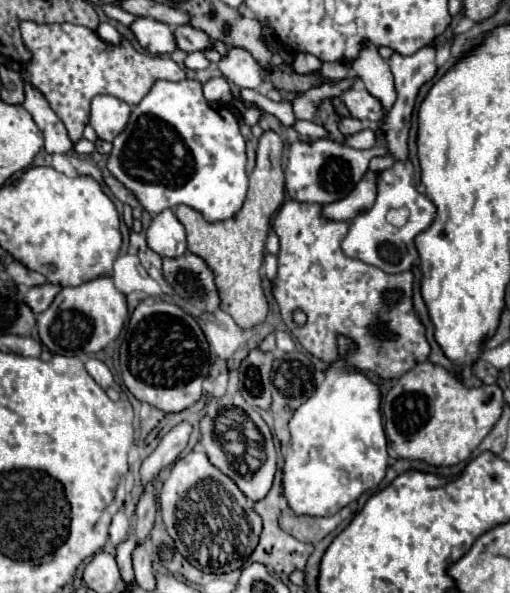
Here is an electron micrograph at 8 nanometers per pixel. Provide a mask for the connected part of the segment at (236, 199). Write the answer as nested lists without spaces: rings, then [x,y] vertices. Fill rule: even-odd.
[[[190,78],[180,82],[158,80],[152,86],[144,100],[132,108],[132,116],[124,132],[114,138],[106,166],[112,176],[138,200],[140,208],[152,216],[166,208],[186,204],[198,210],[206,222],[222,222],[232,218],[242,208],[248,192],[246,140],[240,134],[238,116],[228,106],[222,110],[208,102],[202,96],[202,84]]]

